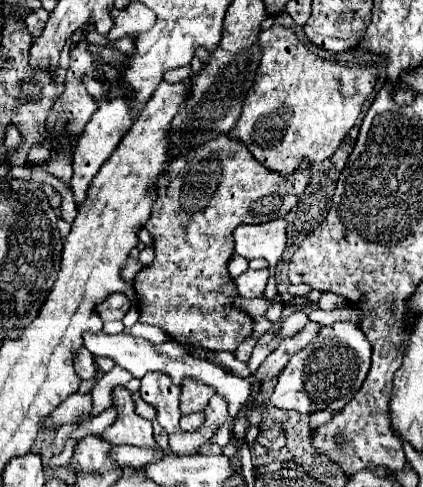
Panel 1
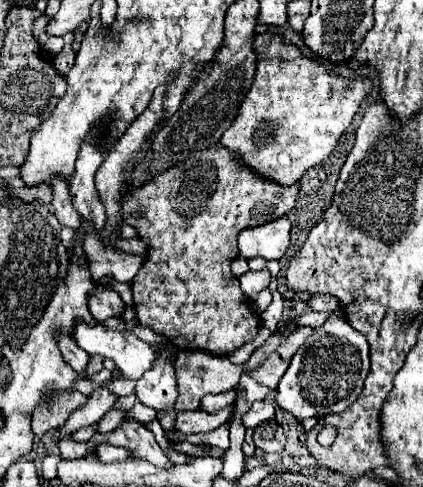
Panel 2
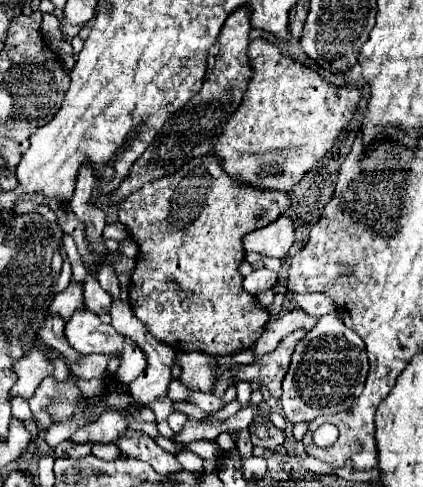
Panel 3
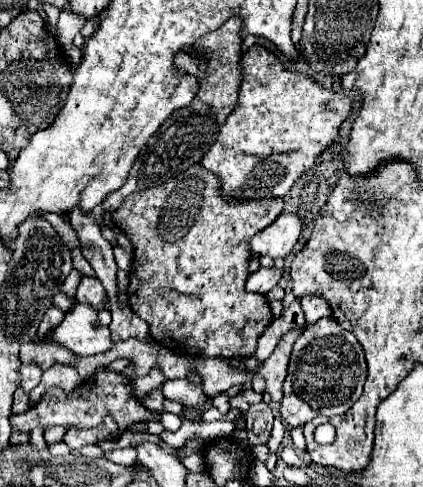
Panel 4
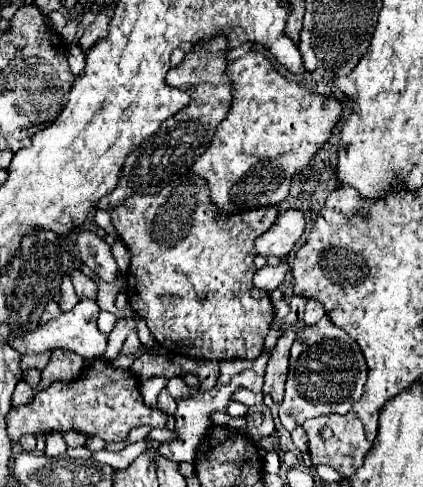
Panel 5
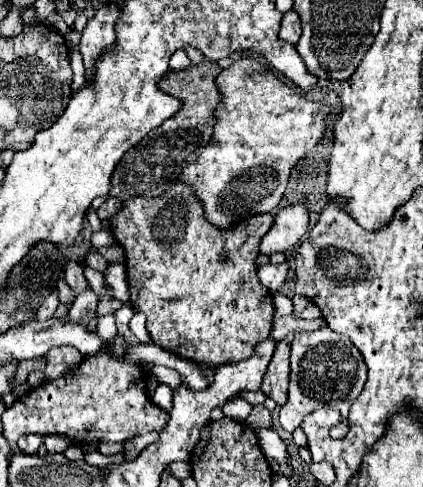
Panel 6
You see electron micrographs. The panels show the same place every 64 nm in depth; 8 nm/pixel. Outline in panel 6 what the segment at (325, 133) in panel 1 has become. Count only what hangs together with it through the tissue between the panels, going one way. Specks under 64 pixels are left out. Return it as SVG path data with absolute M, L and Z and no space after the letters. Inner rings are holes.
M248 56L222 70L216 78L216 84L220 88L220 94L224 94L224 100L216 110L218 122L214 126L212 140L202 150L198 160L184 168L182 180L192 184L204 204L206 218L214 226L230 226L236 224L236 220L248 218L250 214L272 212L280 204L290 178L290 170L298 164L300 158L304 158L320 144L326 132L326 122L330 118L330 106L308 100L304 94L278 80L268 66Z

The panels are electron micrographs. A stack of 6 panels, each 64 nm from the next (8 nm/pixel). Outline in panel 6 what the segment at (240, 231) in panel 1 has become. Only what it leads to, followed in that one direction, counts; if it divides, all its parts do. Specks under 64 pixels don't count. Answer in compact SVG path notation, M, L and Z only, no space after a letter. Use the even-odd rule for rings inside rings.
M300 204L286 206L276 214L272 228L260 240L260 252L266 256L274 252L286 252L300 242L306 230L308 230L308 210Z

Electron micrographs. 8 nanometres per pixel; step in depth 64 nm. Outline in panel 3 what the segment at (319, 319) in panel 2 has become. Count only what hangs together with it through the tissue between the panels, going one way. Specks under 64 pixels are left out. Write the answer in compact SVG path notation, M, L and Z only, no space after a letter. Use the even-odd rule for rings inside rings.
M290 310L290 312L282 314L280 318L276 318L274 322L268 322L268 324L266 324L266 330L264 330L264 334L258 338L258 342L256 342L256 346L254 346L254 352L258 352L260 356L262 356L262 354L268 354L268 352L272 352L272 350L278 346L278 342L280 342L282 338L286 338L290 332L294 332L294 330L298 330L298 328L312 330L316 322L318 322L318 318L306 314L304 310Z

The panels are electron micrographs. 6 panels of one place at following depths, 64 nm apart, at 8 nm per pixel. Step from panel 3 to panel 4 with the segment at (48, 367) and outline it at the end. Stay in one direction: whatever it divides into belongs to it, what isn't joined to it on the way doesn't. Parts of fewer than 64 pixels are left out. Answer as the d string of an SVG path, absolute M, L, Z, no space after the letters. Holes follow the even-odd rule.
M34 362L22 364L22 366L20 366L20 376L22 376L20 388L22 388L24 392L32 392L32 390L38 386L40 378L42 378L42 368L40 368L38 364L34 364Z

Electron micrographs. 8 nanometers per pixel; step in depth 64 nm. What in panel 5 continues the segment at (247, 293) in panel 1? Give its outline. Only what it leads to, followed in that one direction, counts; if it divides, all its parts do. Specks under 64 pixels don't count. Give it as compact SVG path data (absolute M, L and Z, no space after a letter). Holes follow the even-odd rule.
M278 264L278 266L262 266L260 270L256 270L254 274L254 286L260 290L274 290L282 284L284 274L286 274L288 266L286 264Z

